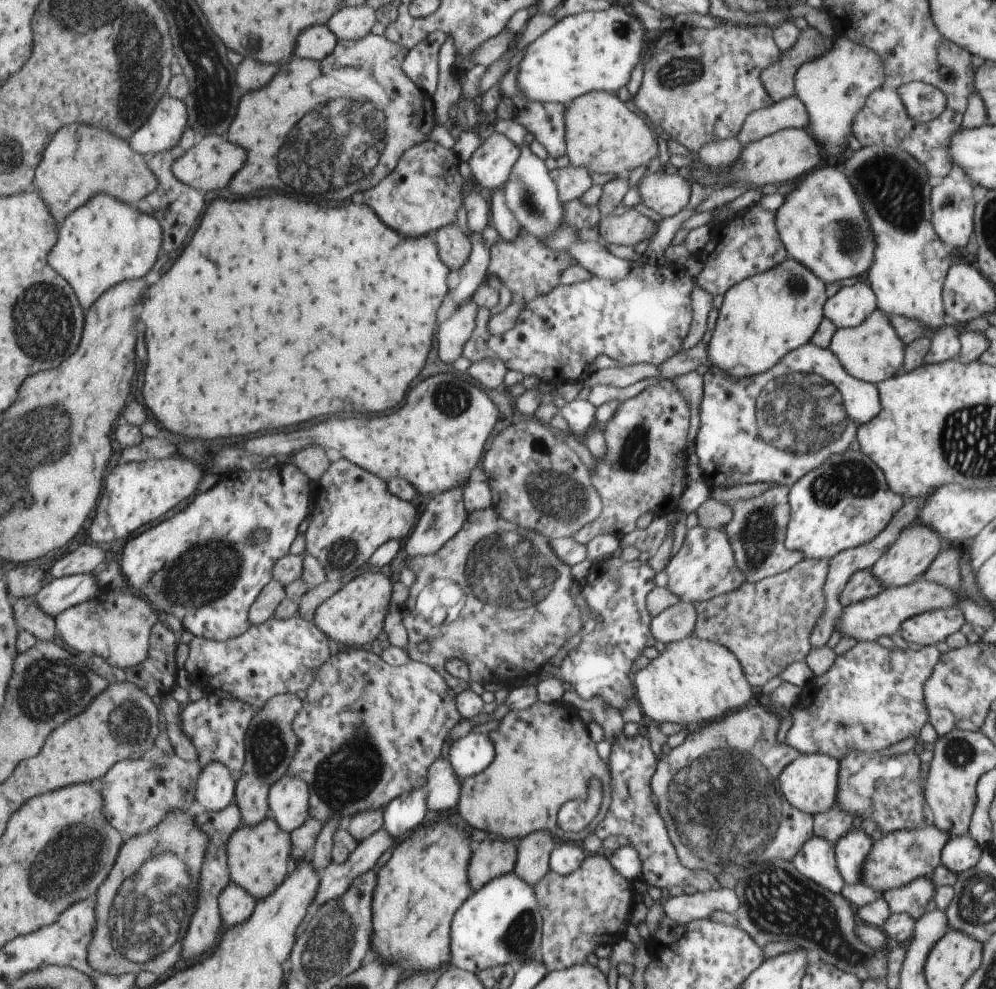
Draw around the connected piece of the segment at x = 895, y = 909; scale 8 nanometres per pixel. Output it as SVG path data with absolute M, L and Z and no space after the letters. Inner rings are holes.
M924 876L902 888L892 888L882 894L891 914L906 913L918 920L926 912L926 906L934 898L936 891L937 886L932 877Z

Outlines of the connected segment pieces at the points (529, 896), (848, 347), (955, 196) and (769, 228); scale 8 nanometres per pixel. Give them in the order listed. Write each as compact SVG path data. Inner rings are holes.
M514 872L490 880L456 912L452 922L451 967L473 973L500 964L514 964L517 971L528 960L542 960L542 916L534 888Z
M880 306L854 328L840 328L834 333L829 349L836 354L850 376L874 384L901 373L904 362L905 342L898 336L897 330L890 324L889 315L882 312Z
M948 175L940 184L934 186L934 194L930 198L934 208L933 227L938 232L938 236L941 236L942 240L950 244L950 248L954 248L955 251L966 248L974 228L974 194L970 183L964 178L954 180Z
M754 205L738 212L734 220L722 221L710 226L708 250L697 253L704 263L704 269L694 279L700 288L710 292L712 296L725 295L734 284L742 280L772 270L787 258L787 250L782 244L781 235L777 231L777 212L762 210Z

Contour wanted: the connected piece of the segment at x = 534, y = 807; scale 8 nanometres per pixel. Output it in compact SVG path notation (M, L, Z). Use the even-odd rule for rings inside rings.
M538 699L530 708L511 709L504 718L501 719L500 726L497 730L489 732L490 738L496 748L496 756L490 766L484 771L466 777L461 781L461 791L458 801L458 810L460 816L469 825L474 828L494 832L499 838L509 840L511 838L524 838L538 830L550 830L555 839L560 842L582 842L588 834L592 834L594 829L604 820L608 806L613 804L613 793L610 788L610 774L608 766L600 762L596 744L590 740L584 740L584 724L582 720L574 714L565 703L547 703ZM592 778L598 778L602 782L604 790L604 800L602 806L596 815L596 818L590 822L586 829L580 832L564 832L558 826L558 811L566 802L580 798L584 800L588 796L589 781Z

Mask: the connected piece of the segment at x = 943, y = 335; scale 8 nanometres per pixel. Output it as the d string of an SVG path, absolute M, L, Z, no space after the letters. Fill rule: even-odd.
M951 321L946 328L936 330L931 336L930 352L926 354L925 364L940 364L946 360L957 358L961 349L960 324Z

